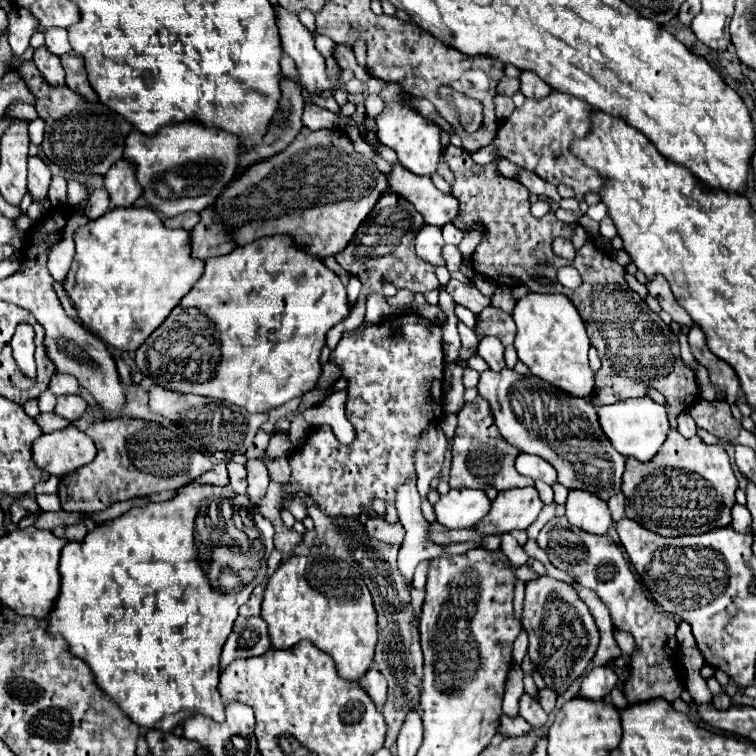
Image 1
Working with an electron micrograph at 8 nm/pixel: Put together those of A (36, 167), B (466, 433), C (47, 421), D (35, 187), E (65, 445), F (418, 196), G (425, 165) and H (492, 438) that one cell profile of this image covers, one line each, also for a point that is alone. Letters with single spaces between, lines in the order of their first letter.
A D
B H
C
E
F
G

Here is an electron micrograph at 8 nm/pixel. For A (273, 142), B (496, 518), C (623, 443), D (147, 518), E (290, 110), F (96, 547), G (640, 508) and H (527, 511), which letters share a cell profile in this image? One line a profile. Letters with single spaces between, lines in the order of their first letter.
A E
B H
C
D F
G

